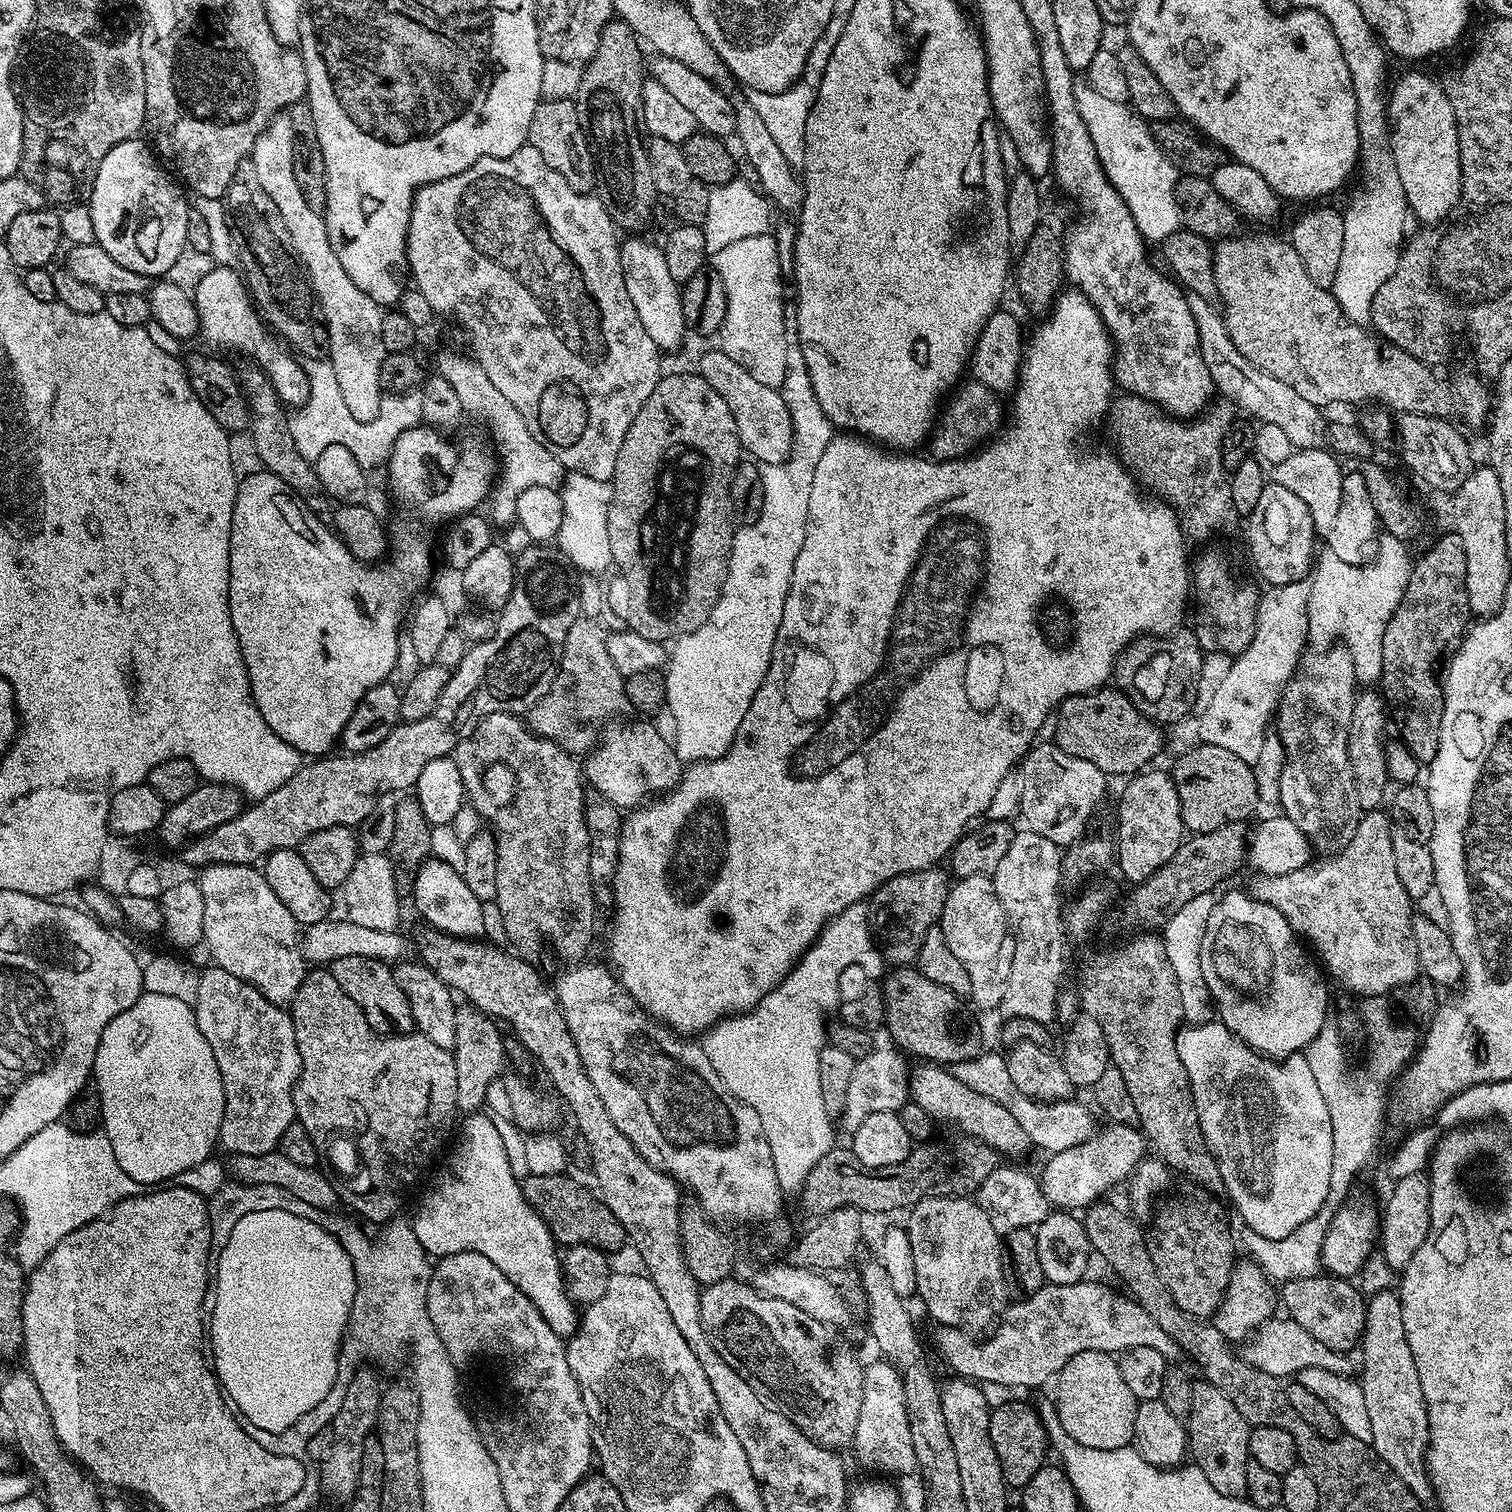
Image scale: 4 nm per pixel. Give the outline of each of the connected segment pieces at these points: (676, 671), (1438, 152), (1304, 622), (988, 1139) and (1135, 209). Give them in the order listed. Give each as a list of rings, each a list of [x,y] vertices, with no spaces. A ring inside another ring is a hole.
[[[792,458],[786,466],[764,464],[760,468],[760,477],[764,487],[762,510],[755,520],[735,529],[728,577],[714,610],[705,624],[679,637],[671,645],[673,648],[670,648],[664,678],[664,702],[666,713],[672,719],[671,743],[677,756],[685,761],[688,759],[688,762],[716,760],[724,756],[738,732],[738,726],[742,726],[742,718],[746,718],[746,710],[750,710],[750,702],[762,686],[772,661],[778,626],[782,622],[782,606],[786,602],[790,578],[794,574],[794,558],[798,558],[798,550],[802,550],[810,506],[811,467],[805,464],[804,468],[802,461]]]
[[[1408,72],[1396,85],[1391,85],[1387,97],[1388,123],[1392,157],[1396,163],[1398,176],[1402,178],[1404,193],[1413,217],[1422,220],[1423,225],[1439,225],[1456,207],[1460,200],[1460,151],[1458,150],[1458,130],[1450,98],[1444,93],[1444,85],[1439,79],[1424,72]]]
[[[1307,581],[1298,583],[1286,583],[1271,585],[1265,589],[1261,595],[1261,600],[1257,605],[1256,622],[1254,636],[1246,650],[1240,652],[1233,660],[1230,670],[1218,688],[1205,701],[1198,722],[1196,732],[1197,739],[1203,744],[1222,745],[1228,748],[1231,753],[1237,754],[1247,764],[1255,765],[1262,752],[1262,742],[1268,735],[1266,726],[1278,704],[1276,692],[1280,686],[1290,677],[1300,658],[1303,646],[1306,646],[1308,633],[1308,612],[1310,585]]]
[[[920,1066],[911,1073],[910,1076],[910,1096],[926,1114],[930,1114],[933,1121],[949,1120],[952,1124],[957,1124],[961,1128],[965,1137],[973,1140],[980,1140],[986,1146],[990,1146],[1001,1157],[1004,1156],[1024,1156],[1028,1151],[1033,1151],[1032,1140],[1027,1136],[1021,1123],[1010,1114],[1001,1103],[994,1102],[991,1098],[986,1098],[983,1094],[978,1094],[966,1086],[965,1082],[960,1082],[953,1073],[944,1066]]]
[[[1087,82],[1077,83],[1076,101],[1109,182],[1124,196],[1145,239],[1162,242],[1182,224],[1182,205],[1176,198],[1176,164],[1157,147],[1149,121],[1137,116],[1127,103],[1102,98]]]

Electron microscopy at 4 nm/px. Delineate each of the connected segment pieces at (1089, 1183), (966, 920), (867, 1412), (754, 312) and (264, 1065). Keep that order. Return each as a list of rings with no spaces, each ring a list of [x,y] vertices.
[[[1112,1122],[1107,1126],[1109,1128],[1101,1127],[1080,1145],[1057,1152],[1049,1159],[1052,1161],[1045,1166],[1044,1173],[1038,1176],[1040,1192],[1047,1198],[1049,1205],[1062,1210],[1084,1210],[1101,1195],[1099,1192],[1115,1184],[1124,1184],[1145,1159],[1146,1137],[1143,1131],[1132,1132],[1132,1124]]]
[[[966,876],[957,879],[949,887],[946,906],[940,915],[938,926],[957,956],[970,974],[970,1000],[980,1008],[999,1009],[1002,994],[1006,994],[1006,982],[1010,978],[1010,962],[1014,962],[1014,942],[1008,927],[1008,915],[987,876]]]
[[[887,1362],[879,1363],[864,1368],[862,1408],[858,1410],[858,1426],[854,1430],[850,1448],[856,1451],[857,1462],[872,1472],[908,1476],[912,1471],[917,1471],[918,1465],[904,1397],[904,1377],[896,1366]]]
[[[769,234],[758,238],[741,238],[722,250],[711,253],[710,267],[722,278],[726,286],[726,318],[720,329],[719,339],[724,339],[722,350],[738,366],[742,366],[758,382],[780,386],[788,372],[788,340],[784,337],[784,284],[780,281],[782,257],[778,254],[775,235]]]
[[[215,966],[200,972],[194,1011],[198,1030],[202,1030],[206,1042],[212,1047],[224,1083],[225,1110],[219,1143],[224,1143],[229,1153],[237,1156],[257,1156],[277,1151],[282,1134],[286,1134],[286,1126],[296,1120],[292,1091],[300,1076],[300,1055],[294,1038],[291,1011],[264,996],[249,980]]]

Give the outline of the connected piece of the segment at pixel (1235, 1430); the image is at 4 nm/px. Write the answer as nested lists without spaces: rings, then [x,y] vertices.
[[[1207,1382],[1194,1387],[1194,1402],[1190,1414],[1186,1418],[1187,1447],[1192,1454],[1195,1467],[1206,1474],[1210,1486],[1218,1490],[1218,1494],[1226,1494],[1239,1500],[1247,1497],[1246,1472],[1250,1463],[1248,1447],[1252,1428],[1248,1420],[1238,1414],[1234,1402],[1222,1394],[1213,1384]]]

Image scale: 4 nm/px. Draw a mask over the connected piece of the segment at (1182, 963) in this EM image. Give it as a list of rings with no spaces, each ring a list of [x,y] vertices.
[[[1212,892],[1198,894],[1196,898],[1190,898],[1190,902],[1186,902],[1175,912],[1162,928],[1166,958],[1170,958],[1170,966],[1178,978],[1178,994],[1182,994],[1184,1020],[1189,1025],[1209,1023],[1214,1016],[1210,983],[1208,984],[1207,978],[1204,977],[1204,964],[1206,968],[1204,935],[1206,926],[1216,909],[1216,901],[1217,897]]]

